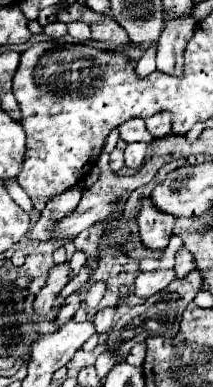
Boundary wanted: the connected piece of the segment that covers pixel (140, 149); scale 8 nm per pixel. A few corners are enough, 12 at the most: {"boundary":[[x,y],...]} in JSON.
{"boundary":[[130,143],[126,167],[138,169],[146,161],[146,143]]}

